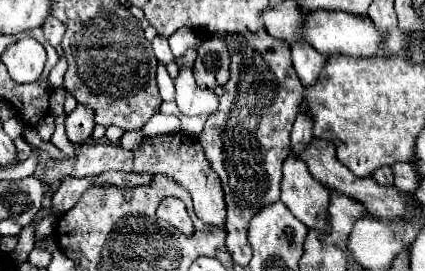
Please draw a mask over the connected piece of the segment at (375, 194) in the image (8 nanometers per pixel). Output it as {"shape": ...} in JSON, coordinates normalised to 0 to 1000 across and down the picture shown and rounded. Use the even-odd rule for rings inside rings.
{"shape":[[[736,520],[713,565],[708,565],[708,587],[727,609],[732,624],[732,646],[760,675],[765,690],[802,712],[802,720],[816,720],[835,742],[845,742],[873,793],[887,793],[896,808],[944,808],[953,793],[953,756],[958,756],[958,720],[948,705],[939,705],[934,690],[892,690],[887,675],[878,675],[878,653],[840,653],[831,646],[807,601],[793,594],[788,579],[788,535],[784,528],[760,528],[760,520]],[[755,535],[760,535],[760,557],[755,557]],[[765,550],[769,550],[769,572],[765,572]]]}

